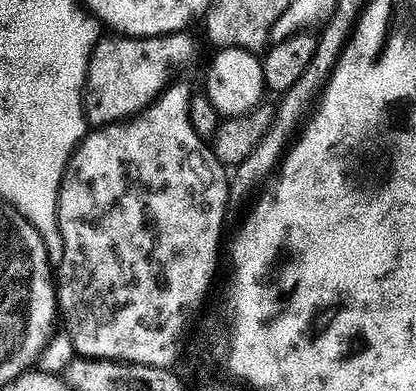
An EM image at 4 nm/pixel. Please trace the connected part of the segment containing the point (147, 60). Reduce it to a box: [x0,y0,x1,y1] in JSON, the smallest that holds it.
[83,34,197,129]

